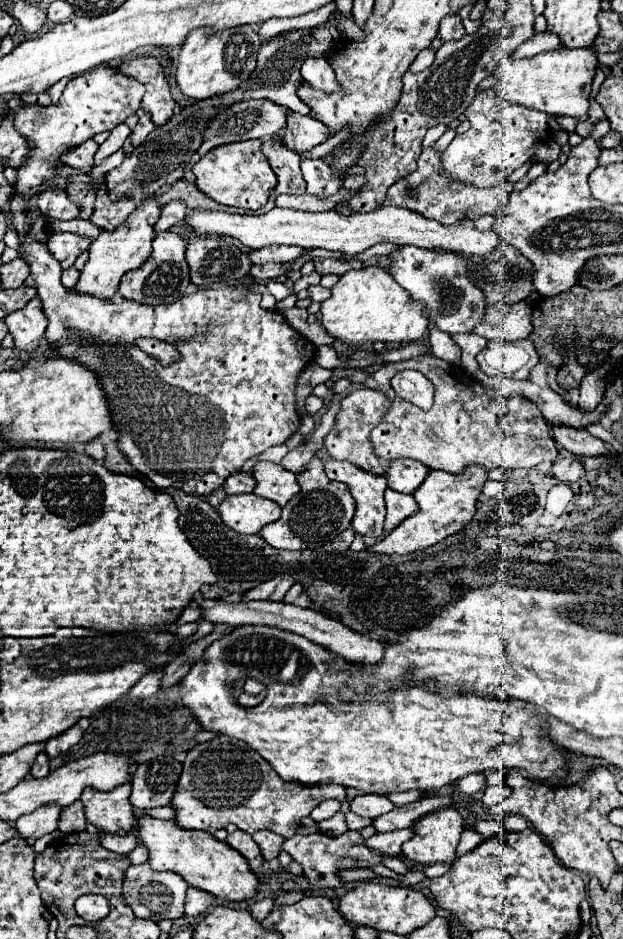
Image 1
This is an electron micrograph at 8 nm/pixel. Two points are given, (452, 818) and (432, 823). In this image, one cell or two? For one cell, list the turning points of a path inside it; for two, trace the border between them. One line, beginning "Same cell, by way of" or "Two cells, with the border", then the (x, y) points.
Same cell, by way of (451, 815), (444, 819)

